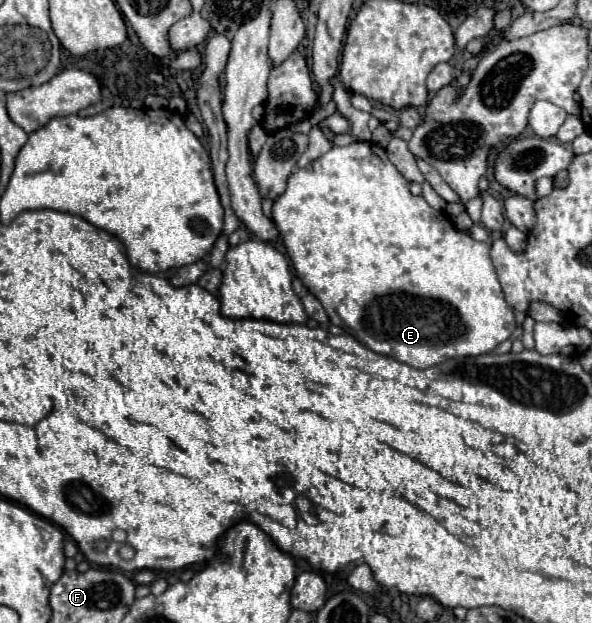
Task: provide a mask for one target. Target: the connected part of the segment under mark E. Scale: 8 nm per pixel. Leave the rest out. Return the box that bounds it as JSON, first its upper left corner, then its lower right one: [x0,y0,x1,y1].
[271,141,515,369]

